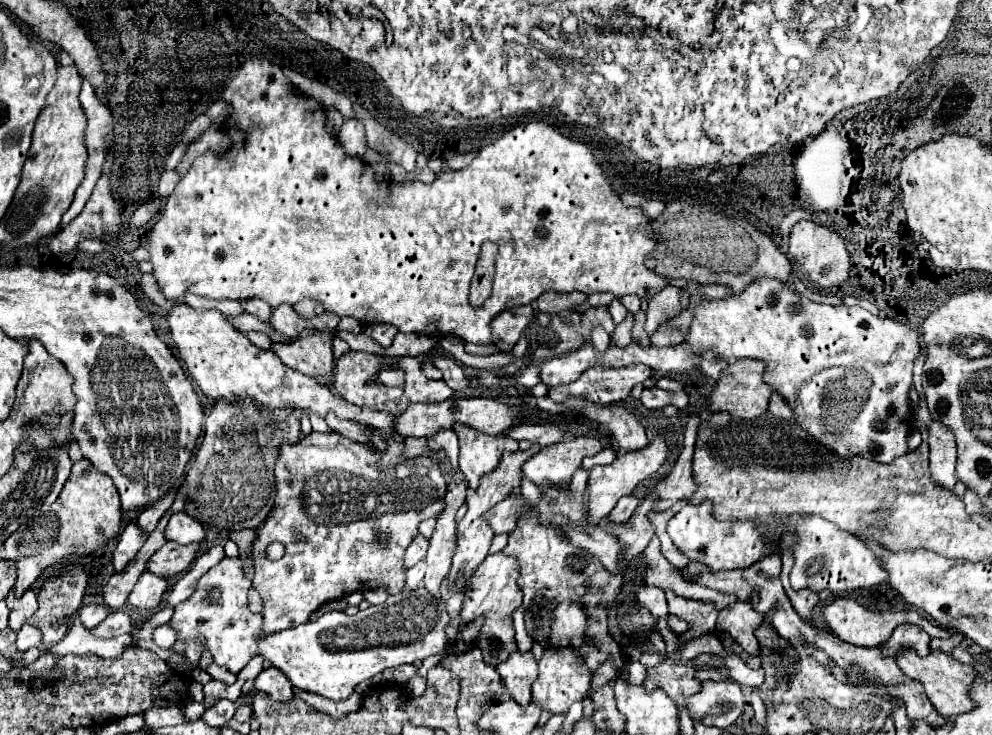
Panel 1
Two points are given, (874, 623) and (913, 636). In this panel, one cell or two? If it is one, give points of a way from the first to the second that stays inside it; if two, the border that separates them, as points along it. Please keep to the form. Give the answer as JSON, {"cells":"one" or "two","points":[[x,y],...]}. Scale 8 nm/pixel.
{"cells":"two","points":[[879,647],[884,642],[887,642],[888,638],[894,633],[894,630],[901,625],[911,624],[919,626],[931,637]]}

